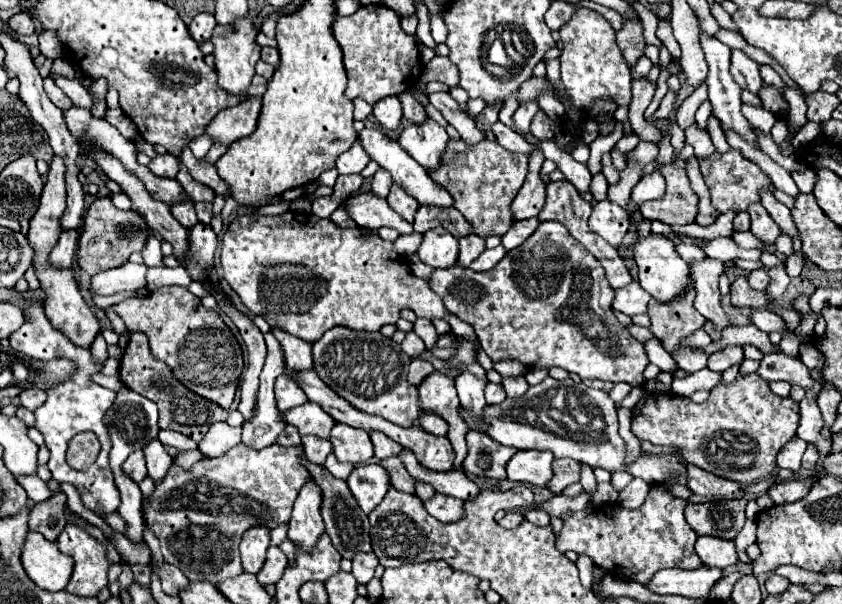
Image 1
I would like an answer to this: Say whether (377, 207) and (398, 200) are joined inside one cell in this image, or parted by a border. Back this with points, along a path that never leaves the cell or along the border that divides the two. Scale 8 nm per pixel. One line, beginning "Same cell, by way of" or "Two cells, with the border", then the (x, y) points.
Two cells, with the border (387, 199), (389, 206), (397, 214), (399, 214), (399, 216), (402, 216), (402, 219), (407, 220), (407, 222), (413, 223)

